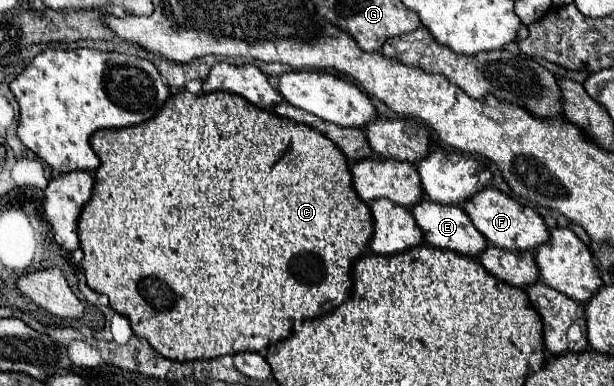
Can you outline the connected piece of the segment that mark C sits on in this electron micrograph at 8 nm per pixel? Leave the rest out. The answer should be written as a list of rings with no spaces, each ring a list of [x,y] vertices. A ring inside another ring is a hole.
[[[183,90],[173,94],[155,118],[139,126],[95,132],[91,136],[91,146],[95,148],[101,166],[97,170],[93,198],[79,216],[79,240],[81,250],[85,252],[81,266],[87,284],[95,292],[105,294],[109,306],[129,318],[133,332],[139,338],[145,338],[161,356],[169,360],[205,360],[239,352],[265,354],[271,344],[285,340],[305,320],[325,316],[351,298],[351,270],[355,260],[369,248],[373,238],[373,216],[353,188],[345,154],[341,154],[341,150],[337,150],[337,146],[321,132],[273,114],[271,110],[261,110],[237,94],[211,92],[195,96]]]

